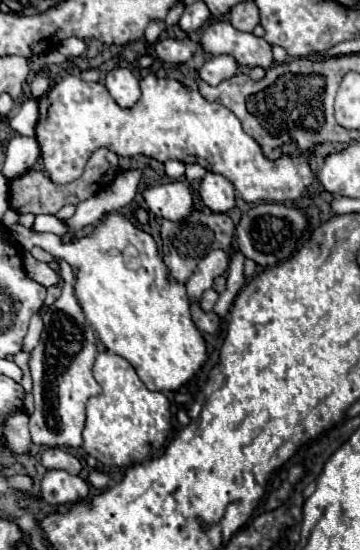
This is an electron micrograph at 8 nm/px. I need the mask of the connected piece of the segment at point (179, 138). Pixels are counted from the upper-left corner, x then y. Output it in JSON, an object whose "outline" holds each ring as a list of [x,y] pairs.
{"outline":[[[155,74],[143,76],[143,78],[139,80],[139,86],[141,86],[141,98],[139,98],[129,110],[117,106],[117,102],[109,96],[107,88],[105,88],[101,82],[83,82],[83,80],[77,78],[77,76],[65,76],[65,78],[61,78],[59,82],[55,82],[55,84],[51,86],[51,90],[49,90],[45,96],[41,96],[41,98],[37,100],[37,104],[39,104],[39,120],[37,120],[37,126],[35,126],[35,140],[37,140],[39,150],[41,150],[41,160],[43,160],[45,172],[49,174],[49,178],[51,178],[55,184],[69,184],[69,182],[77,180],[77,178],[83,174],[83,168],[85,168],[85,162],[89,160],[89,156],[91,156],[97,148],[101,148],[101,146],[107,146],[107,148],[113,150],[117,156],[137,156],[137,154],[143,154],[143,156],[155,158],[155,160],[159,160],[159,162],[167,162],[169,158],[171,158],[171,160],[181,160],[181,162],[185,162],[185,164],[195,164],[195,162],[197,162],[197,164],[203,166],[205,170],[217,172],[217,174],[225,176],[227,180],[231,180],[233,186],[235,186],[235,190],[241,192],[241,196],[243,196],[245,202],[257,202],[257,200],[271,200],[271,202],[295,200],[295,198],[299,198],[301,192],[311,184],[311,168],[309,168],[311,152],[309,152],[307,156],[301,156],[301,158],[287,158],[287,156],[283,156],[283,158],[271,162],[271,160],[267,160],[267,158],[261,154],[259,144],[257,144],[249,134],[245,134],[245,130],[241,128],[241,122],[237,120],[237,116],[231,114],[225,106],[221,106],[221,104],[217,104],[217,102],[207,102],[197,90],[187,88],[185,84],[181,84],[181,82],[177,82],[177,80],[163,80],[163,78],[157,78]]]}

